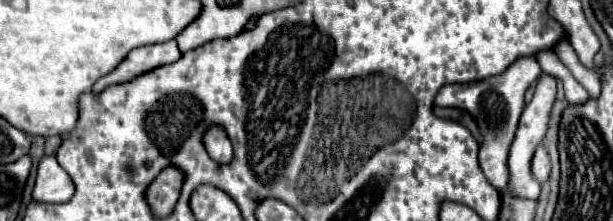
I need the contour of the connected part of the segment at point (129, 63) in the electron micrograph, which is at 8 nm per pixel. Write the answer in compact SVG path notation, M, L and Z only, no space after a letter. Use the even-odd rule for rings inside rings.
M175 39L167 41L167 43L159 43L159 45L145 45L139 49L133 49L127 59L109 75L101 77L95 85L93 85L93 93L101 93L103 89L107 89L109 85L121 85L121 83L129 83L135 77L157 69L161 65L169 65L175 63L181 57Z

